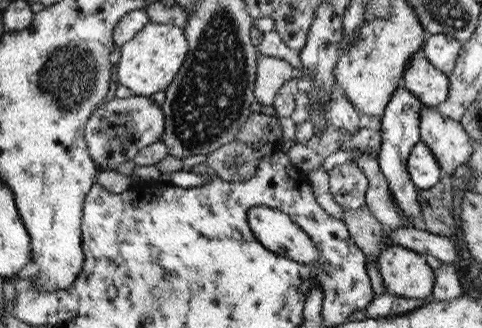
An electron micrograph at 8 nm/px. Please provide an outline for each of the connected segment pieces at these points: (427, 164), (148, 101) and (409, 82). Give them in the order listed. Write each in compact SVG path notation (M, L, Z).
M420 140L412 147L412 152L407 160L407 169L411 181L418 189L432 188L440 180L442 170L436 159L436 155L425 142Z
M134 95L130 98L112 97L99 106L85 128L90 154L94 162L105 169L113 169L121 162L134 160L142 149L161 140L165 134L165 111L150 97Z
M421 49L406 66L404 87L422 103L435 107L449 98L449 75L438 70Z

